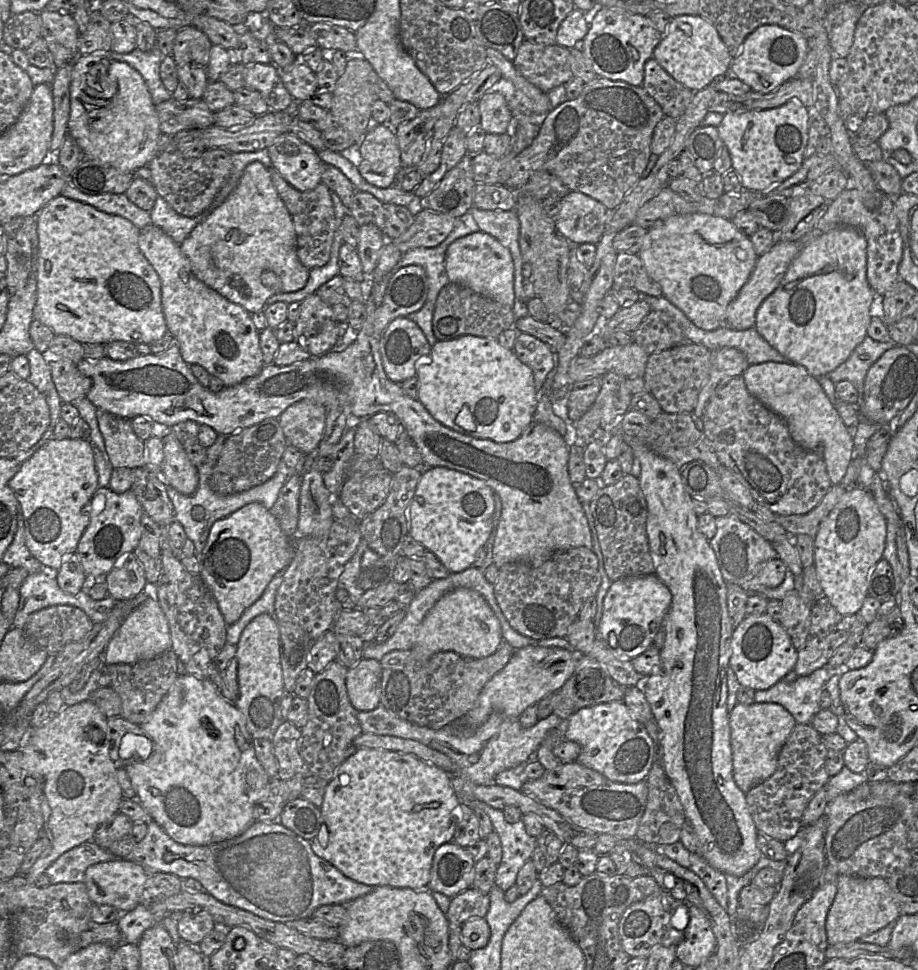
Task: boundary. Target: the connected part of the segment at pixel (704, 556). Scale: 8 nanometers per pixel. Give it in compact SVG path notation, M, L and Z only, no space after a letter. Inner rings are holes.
M612 435L605 446L607 460L618 458L622 452L622 443L631 447L634 459L640 462L638 479L647 502L646 532L655 575L672 594L671 605L663 621L665 642L660 653L660 667L647 676L641 685L660 730L662 765L676 790L686 821L697 835L697 854L724 874L742 876L758 862L762 853L757 846L758 830L746 803L746 793L733 778L726 671L732 654L730 641L734 628L727 608L726 582L709 540L698 529L698 515L692 497L683 486L680 469L670 460L649 450L636 435Z

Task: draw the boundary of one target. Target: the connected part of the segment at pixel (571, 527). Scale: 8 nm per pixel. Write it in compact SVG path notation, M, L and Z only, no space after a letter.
M367 298L365 301L366 304L366 319L363 323L362 328L360 331L358 331L356 340L350 344L346 349L344 349L341 352L333 352L329 351L326 354L318 357L310 357L307 360L295 362L288 366L276 366L274 364L265 365L260 372L252 377L246 378L242 382L229 386L229 387L223 387L218 392L212 392L207 387L202 386L197 378L193 375L193 373L190 370L190 365L185 363L181 357L180 350L178 344L173 341L173 343L170 345L170 347L159 354L147 354L147 355L137 355L131 359L125 360L125 361L114 361L112 359L105 357L102 357L98 360L85 360L82 359L77 365L77 369L86 377L89 377L92 380L92 385L89 390L89 392L86 395L86 399L88 399L97 409L103 409L115 416L125 418L125 419L131 419L135 416L146 416L148 419L152 420L155 423L161 424L164 427L171 428L178 424L183 424L186 420L193 420L198 424L206 424L213 428L218 435L222 436L229 436L233 434L235 431L239 431L241 429L250 427L252 425L255 425L261 421L263 421L266 418L278 418L280 414L289 406L294 404L295 402L298 402L303 399L309 399L313 401L314 403L317 403L319 405L322 405L327 410L328 408L342 408L351 419L366 419L370 416L378 413L378 412L386 412L386 413L393 413L397 416L397 418L400 420L400 422L405 427L407 433L409 434L412 442L416 445L417 449L419 450L422 458L423 458L423 464L427 467L446 467L452 470L456 470L465 474L468 474L470 476L473 476L479 480L484 481L492 490L493 492L497 493L501 500L501 515L499 519L499 524L494 540L494 546L493 546L493 564L500 568L506 563L510 562L525 562L532 567L539 567L544 562L549 560L552 555L556 551L562 551L567 550L571 548L577 548L577 547L586 547L588 549L592 549L592 536L591 531L588 525L587 518L585 516L585 513L582 508L581 501L579 500L576 492L575 492L575 486L572 484L569 478L568 474L568 460L570 455L570 446L567 444L565 439L561 436L561 434L555 430L554 428L539 422L530 423L529 426L526 427L526 429L523 431L523 433L515 440L511 442L504 442L504 443L498 443L494 442L489 439L480 439L475 438L471 436L466 436L464 434L461 434L459 432L454 431L453 429L444 426L437 420L435 420L432 415L428 412L428 410L422 405L422 403L416 398L413 399L410 396L408 396L402 389L400 384L394 383L391 381L383 368L381 355L380 355L380 337L376 331L375 331L375 311L376 311L376 305L372 301L371 298Z

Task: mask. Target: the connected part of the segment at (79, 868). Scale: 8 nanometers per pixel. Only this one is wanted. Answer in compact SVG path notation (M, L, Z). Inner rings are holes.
M91 840L63 853L45 870L44 874L51 884L84 882L88 867L117 858Z

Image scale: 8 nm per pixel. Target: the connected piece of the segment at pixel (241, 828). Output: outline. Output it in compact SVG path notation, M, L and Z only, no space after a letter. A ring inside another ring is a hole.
M187 673L178 675L168 693L164 696L160 704L150 716L150 719L140 725L144 732L153 741L153 749L149 757L144 761L136 761L125 767L127 775L137 792L137 800L142 804L145 810L150 814L153 821L157 822L165 832L177 843L182 845L204 846L213 843L222 842L232 839L244 833L254 822L254 806L269 791L271 778L266 773L263 766L258 761L254 746L253 738L246 727L246 721L243 714L232 703L224 700L219 695L215 685L209 679L199 679ZM208 719L220 731L220 737L212 738L203 726L203 722ZM249 771L255 771L258 775L257 782L250 787L246 782L246 774Z

